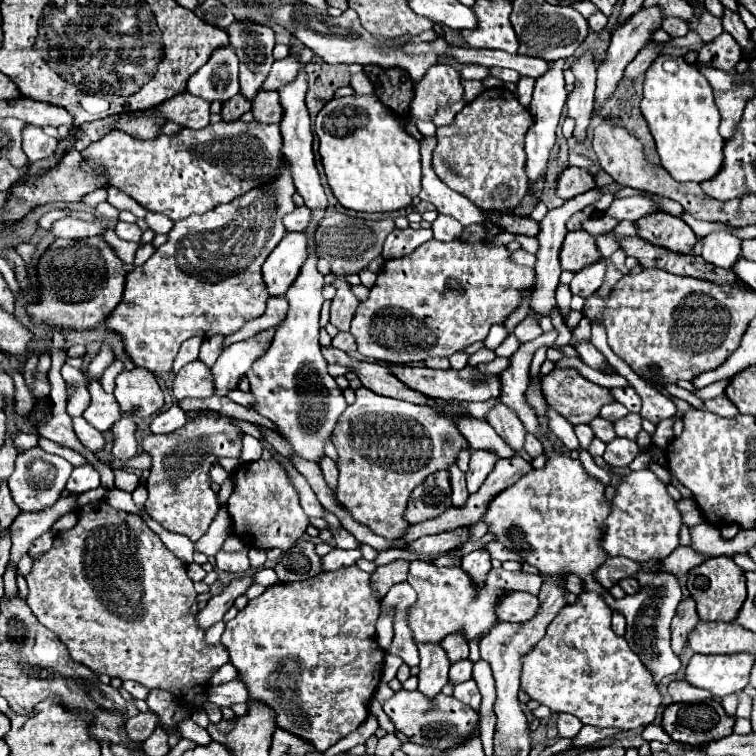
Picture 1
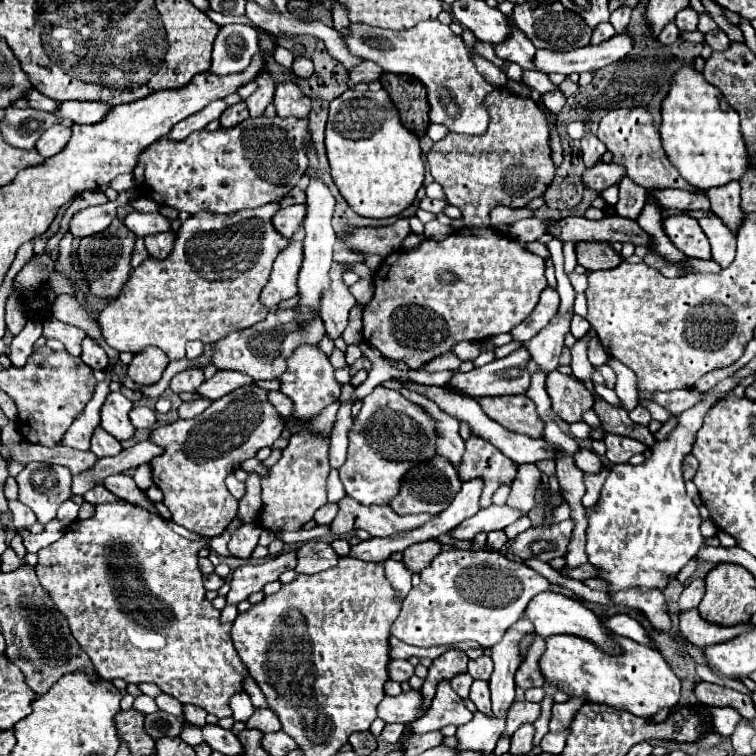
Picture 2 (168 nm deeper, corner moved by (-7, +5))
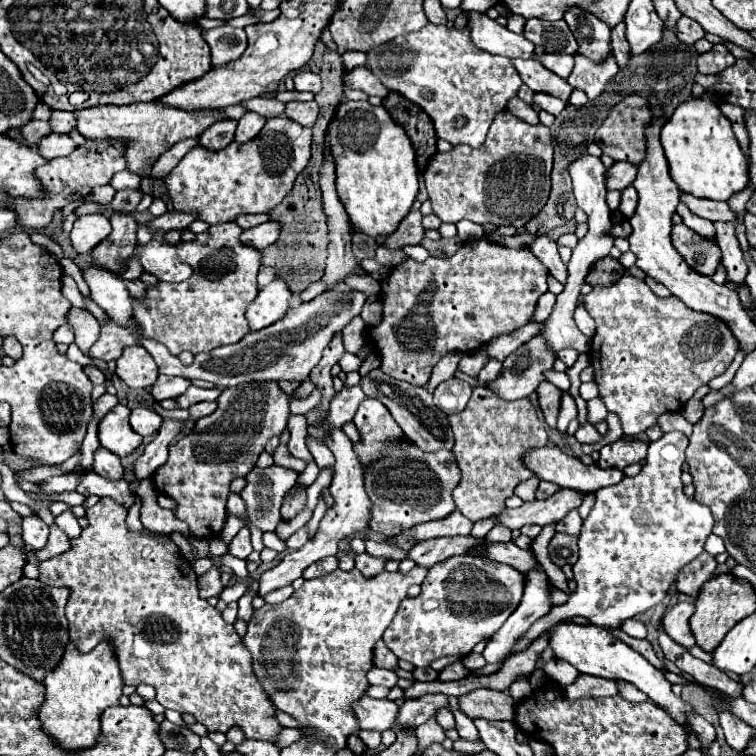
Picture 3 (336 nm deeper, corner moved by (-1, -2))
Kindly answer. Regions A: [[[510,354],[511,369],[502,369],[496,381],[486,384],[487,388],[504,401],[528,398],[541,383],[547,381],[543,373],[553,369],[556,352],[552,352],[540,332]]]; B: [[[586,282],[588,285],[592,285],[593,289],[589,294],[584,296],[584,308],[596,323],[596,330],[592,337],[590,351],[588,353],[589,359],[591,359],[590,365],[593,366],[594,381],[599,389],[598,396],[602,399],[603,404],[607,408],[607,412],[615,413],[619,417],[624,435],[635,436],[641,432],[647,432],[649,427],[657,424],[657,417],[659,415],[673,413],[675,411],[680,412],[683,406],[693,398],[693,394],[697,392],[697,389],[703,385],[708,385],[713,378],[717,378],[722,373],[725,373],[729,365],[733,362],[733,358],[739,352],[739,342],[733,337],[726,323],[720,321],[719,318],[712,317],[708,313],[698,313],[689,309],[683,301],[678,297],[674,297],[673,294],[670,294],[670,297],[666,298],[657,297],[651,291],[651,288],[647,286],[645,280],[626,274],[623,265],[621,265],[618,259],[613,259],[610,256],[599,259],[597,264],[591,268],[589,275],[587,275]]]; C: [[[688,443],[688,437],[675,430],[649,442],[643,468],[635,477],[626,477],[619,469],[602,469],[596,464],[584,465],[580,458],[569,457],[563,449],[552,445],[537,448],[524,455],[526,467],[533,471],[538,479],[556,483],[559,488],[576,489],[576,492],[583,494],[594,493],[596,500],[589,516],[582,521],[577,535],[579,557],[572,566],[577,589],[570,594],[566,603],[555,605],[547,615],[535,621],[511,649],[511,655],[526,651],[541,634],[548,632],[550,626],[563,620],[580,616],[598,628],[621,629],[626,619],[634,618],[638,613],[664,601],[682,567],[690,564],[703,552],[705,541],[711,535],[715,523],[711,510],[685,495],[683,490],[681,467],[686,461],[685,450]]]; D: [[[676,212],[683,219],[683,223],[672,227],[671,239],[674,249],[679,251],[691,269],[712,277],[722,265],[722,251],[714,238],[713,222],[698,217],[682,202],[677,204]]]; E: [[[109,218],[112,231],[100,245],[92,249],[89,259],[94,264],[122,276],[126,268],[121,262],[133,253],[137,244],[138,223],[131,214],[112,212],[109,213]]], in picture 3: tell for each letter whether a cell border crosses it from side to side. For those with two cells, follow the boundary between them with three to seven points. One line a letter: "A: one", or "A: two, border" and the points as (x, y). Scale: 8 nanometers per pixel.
A: one
B: two, border (626, 274), (612, 284), (593, 287)
C: two, border (625, 477), (615, 484), (599, 488), (594, 493)
D: two, border (683, 223), (700, 236), (706, 239), (713, 238)
E: one

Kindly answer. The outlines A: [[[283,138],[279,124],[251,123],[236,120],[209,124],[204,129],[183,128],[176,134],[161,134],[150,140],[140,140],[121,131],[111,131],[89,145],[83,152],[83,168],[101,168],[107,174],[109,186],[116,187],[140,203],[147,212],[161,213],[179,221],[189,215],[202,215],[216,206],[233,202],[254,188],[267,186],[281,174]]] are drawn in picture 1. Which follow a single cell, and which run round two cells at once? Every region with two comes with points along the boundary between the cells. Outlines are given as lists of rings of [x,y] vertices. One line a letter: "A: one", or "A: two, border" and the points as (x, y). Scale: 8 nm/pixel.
A: one

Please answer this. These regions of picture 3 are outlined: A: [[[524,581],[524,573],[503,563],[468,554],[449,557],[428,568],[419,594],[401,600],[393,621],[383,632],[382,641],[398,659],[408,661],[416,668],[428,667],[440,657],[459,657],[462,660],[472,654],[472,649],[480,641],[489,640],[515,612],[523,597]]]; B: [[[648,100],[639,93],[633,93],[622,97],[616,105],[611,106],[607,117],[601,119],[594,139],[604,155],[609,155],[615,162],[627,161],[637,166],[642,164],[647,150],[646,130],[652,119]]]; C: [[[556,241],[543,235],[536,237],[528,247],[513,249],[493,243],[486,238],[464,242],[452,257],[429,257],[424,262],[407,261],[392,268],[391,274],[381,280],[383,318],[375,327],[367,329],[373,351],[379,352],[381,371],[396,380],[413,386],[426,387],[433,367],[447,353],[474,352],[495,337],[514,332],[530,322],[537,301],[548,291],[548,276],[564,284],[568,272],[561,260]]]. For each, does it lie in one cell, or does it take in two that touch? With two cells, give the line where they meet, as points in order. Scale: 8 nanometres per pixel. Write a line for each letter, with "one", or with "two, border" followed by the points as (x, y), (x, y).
A: one
B: one
C: two, border (527, 248), (544, 265), (549, 274)

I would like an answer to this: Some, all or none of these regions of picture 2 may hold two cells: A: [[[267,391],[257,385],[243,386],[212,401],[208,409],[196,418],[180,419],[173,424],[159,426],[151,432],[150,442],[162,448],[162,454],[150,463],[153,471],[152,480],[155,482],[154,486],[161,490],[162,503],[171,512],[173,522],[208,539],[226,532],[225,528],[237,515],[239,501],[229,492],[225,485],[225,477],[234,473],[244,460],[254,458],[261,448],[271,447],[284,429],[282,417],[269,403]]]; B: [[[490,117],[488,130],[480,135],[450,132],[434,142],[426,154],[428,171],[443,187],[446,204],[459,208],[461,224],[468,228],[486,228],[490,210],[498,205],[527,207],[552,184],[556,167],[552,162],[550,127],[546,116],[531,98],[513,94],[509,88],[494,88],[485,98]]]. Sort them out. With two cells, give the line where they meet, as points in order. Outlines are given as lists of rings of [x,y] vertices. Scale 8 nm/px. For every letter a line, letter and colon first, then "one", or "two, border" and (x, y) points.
A: one
B: one

